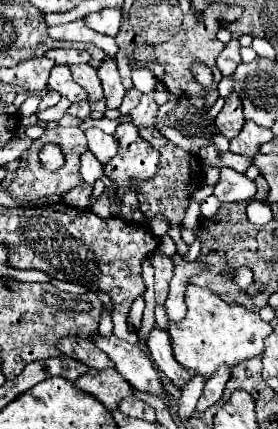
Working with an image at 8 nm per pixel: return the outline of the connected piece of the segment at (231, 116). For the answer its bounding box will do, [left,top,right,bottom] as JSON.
[214,93,244,139]

